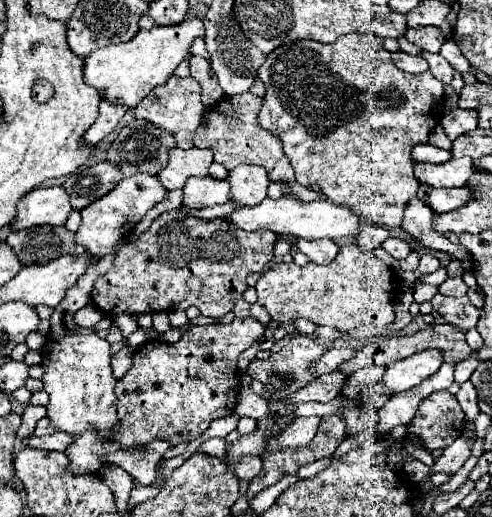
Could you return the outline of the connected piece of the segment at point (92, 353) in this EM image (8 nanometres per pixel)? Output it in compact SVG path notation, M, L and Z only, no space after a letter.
M113 254L97 260L87 268L87 272L77 280L75 286L71 286L55 308L51 316L51 330L45 338L45 346L41 350L43 356L43 390L49 394L47 404L47 418L55 430L67 432L73 442L67 446L65 454L69 458L67 470L73 474L93 474L99 476L99 472L107 466L113 466L105 462L105 456L117 450L125 450L129 454L133 452L145 452L143 446L119 446L115 442L113 428L119 424L115 408L117 408L117 396L115 396L115 384L117 378L111 370L111 348L109 342L99 340L99 336L89 328L79 328L73 322L73 312L81 309L91 302L91 288L99 274L107 272L113 264Z

